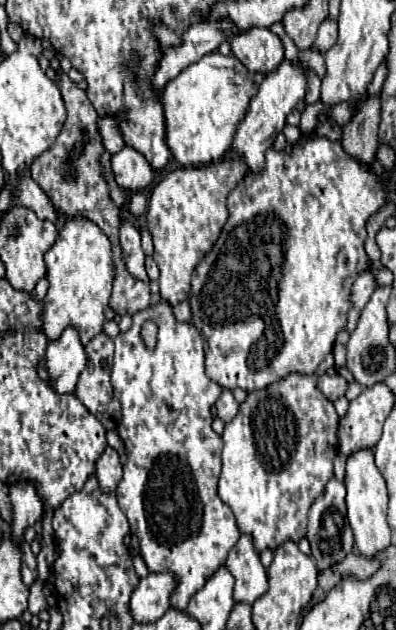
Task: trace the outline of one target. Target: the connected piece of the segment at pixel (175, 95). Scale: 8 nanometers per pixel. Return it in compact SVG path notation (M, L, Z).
M212 52L170 80L162 90L162 104L166 114L166 142L174 158L182 166L202 166L222 158L230 148L234 128L246 112L250 96L254 96L264 78L266 74L262 72L250 74L231 54L222 56Z

